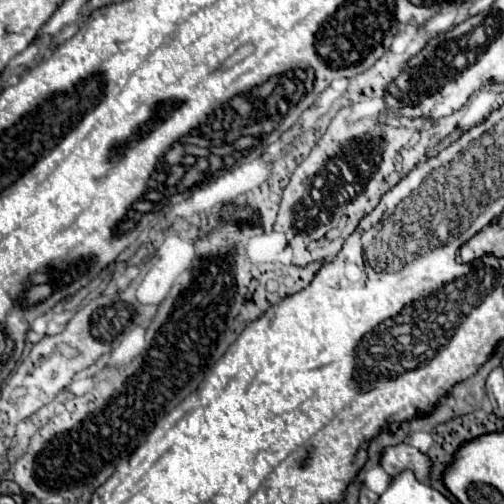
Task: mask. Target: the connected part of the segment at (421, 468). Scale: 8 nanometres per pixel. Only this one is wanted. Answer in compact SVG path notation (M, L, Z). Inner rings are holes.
M403 443L393 445L393 447L385 447L381 451L379 463L385 469L385 473L391 477L403 469L409 469L415 473L415 477L421 483L427 483L427 475L429 475L429 467L431 467L431 461L421 451L417 451L415 447L403 445Z

